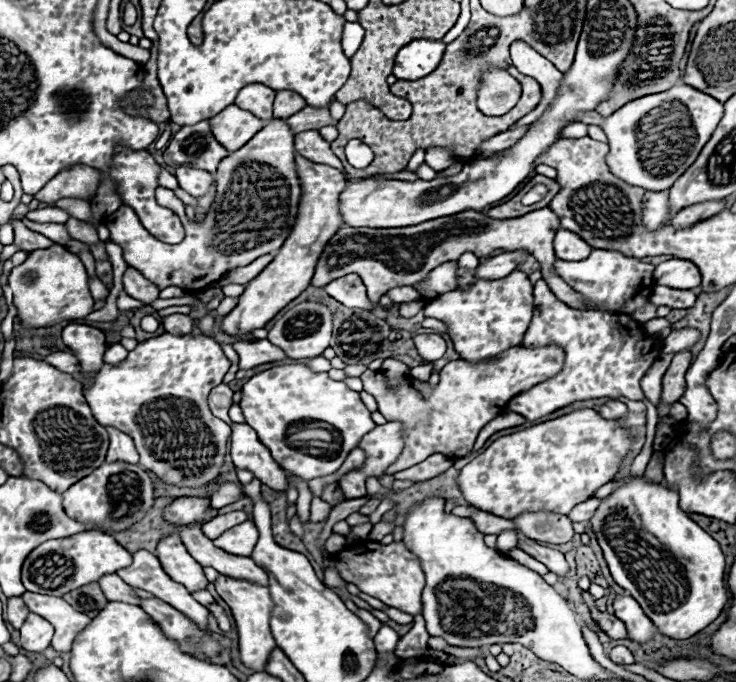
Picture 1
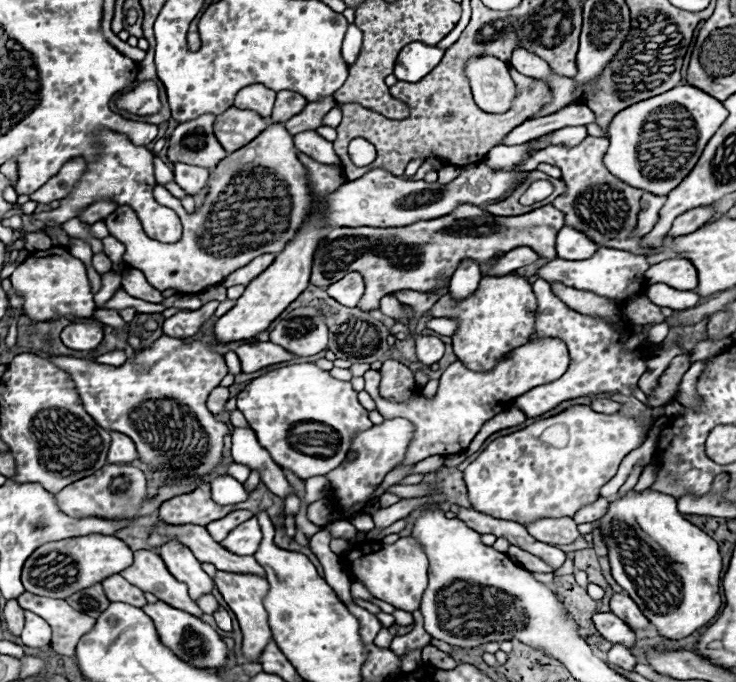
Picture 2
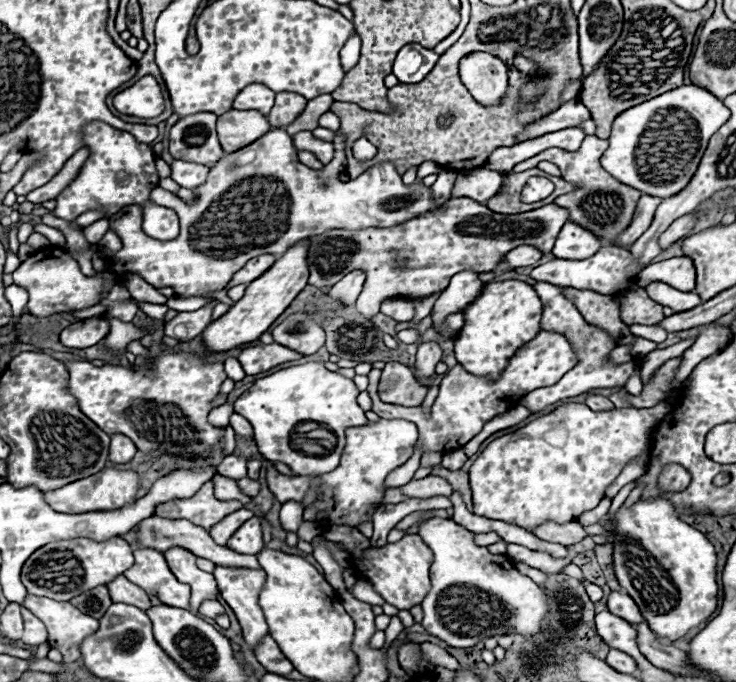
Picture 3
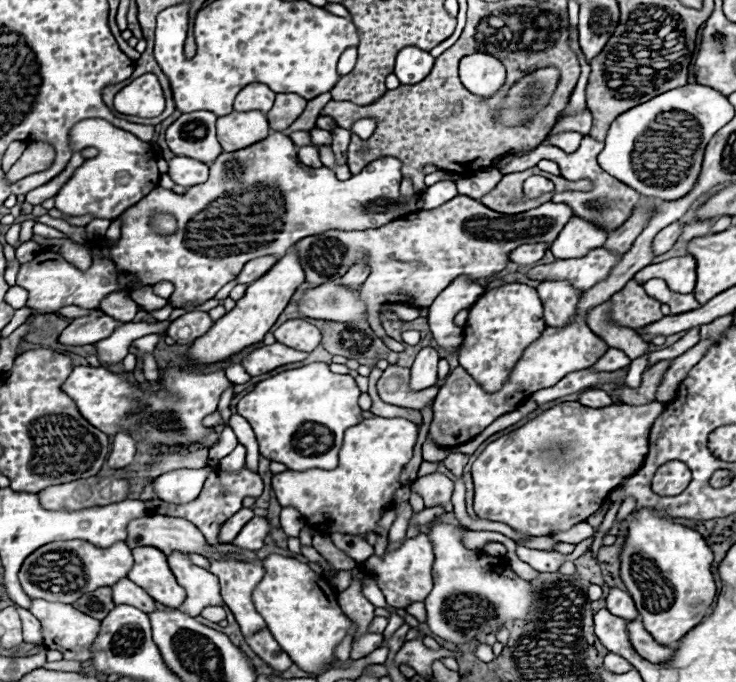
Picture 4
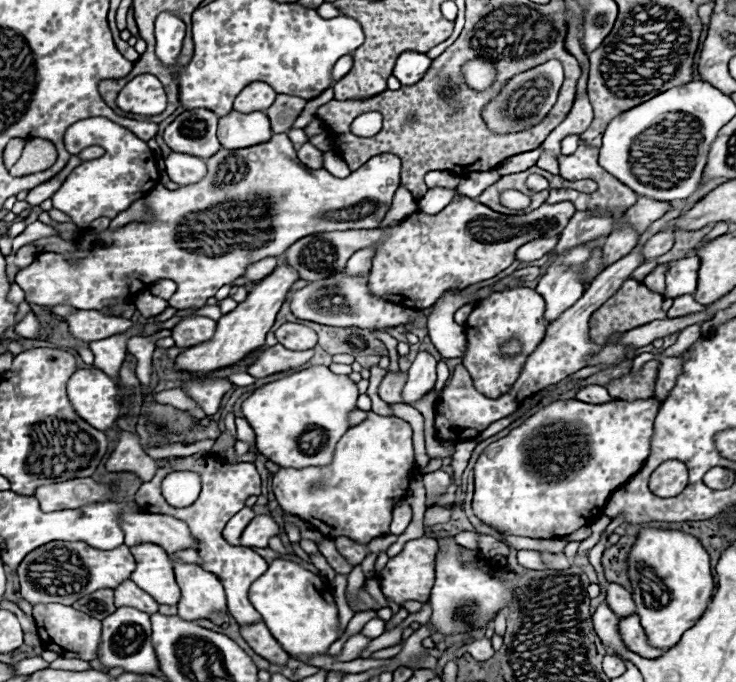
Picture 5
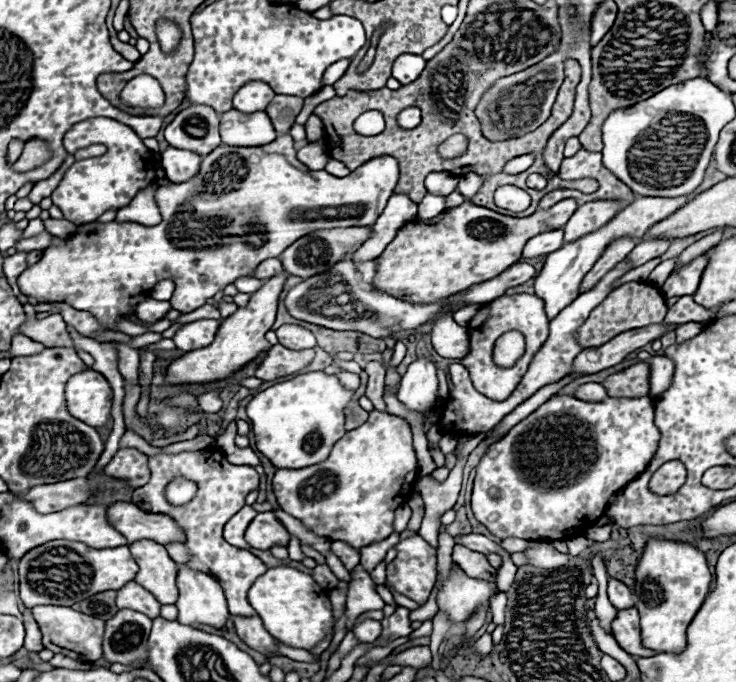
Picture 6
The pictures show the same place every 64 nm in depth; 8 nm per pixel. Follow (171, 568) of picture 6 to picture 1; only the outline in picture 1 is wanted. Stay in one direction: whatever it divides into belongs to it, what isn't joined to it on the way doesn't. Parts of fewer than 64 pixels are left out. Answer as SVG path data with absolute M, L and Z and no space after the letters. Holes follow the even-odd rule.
M148 550L134 552L132 566L118 570L118 576L122 576L122 580L126 580L130 586L146 590L146 592L154 594L156 598L164 600L166 604L170 604L172 608L180 610L190 620L194 620L200 628L208 626L206 618L210 612L202 604L198 604L182 584L174 582L162 570L160 560L152 552L148 552Z

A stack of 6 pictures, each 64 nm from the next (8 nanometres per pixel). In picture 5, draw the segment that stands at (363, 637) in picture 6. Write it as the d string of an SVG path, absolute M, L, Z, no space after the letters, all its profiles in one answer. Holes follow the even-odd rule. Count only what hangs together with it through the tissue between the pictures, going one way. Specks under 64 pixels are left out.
M380 618L370 620L370 622L364 624L364 628L360 630L360 634L368 636L368 638L378 638L382 632L384 632L384 620L380 620Z

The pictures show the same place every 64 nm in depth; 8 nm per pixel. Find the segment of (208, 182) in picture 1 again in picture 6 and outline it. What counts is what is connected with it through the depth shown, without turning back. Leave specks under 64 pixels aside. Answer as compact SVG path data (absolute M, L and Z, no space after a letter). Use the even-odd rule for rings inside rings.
M168 146L162 152L162 168L170 182L186 182L198 174L200 156L190 150L178 150L174 146Z

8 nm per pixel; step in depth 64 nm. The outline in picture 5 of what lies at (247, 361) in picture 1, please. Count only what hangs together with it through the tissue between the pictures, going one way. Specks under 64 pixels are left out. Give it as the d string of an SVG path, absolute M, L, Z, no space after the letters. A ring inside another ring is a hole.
M282 344L270 346L266 348L256 362L250 366L248 374L252 374L254 378L266 378L278 372L286 372L292 368L298 368L302 364L306 364L310 358L314 356L314 350L288 350Z

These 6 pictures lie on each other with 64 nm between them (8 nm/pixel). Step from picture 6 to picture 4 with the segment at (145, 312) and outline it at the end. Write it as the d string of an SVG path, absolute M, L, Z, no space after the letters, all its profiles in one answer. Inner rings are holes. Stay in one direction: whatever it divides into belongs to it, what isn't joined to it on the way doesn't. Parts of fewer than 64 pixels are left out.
M140 286L140 288L134 288L130 290L130 298L146 312L152 312L152 310L160 310L168 304L166 298L160 298L152 292L152 286Z

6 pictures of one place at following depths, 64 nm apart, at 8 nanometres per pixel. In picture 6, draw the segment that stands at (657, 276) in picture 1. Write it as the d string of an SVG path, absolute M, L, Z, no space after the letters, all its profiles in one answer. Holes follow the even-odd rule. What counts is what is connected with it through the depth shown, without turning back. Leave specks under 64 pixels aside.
M698 256L688 266L680 268L678 272L672 272L670 278L666 280L666 284L662 286L664 296L672 298L672 296L690 296L690 294L694 294L698 290L698 282L700 282L702 270L706 266L708 266L708 258Z

